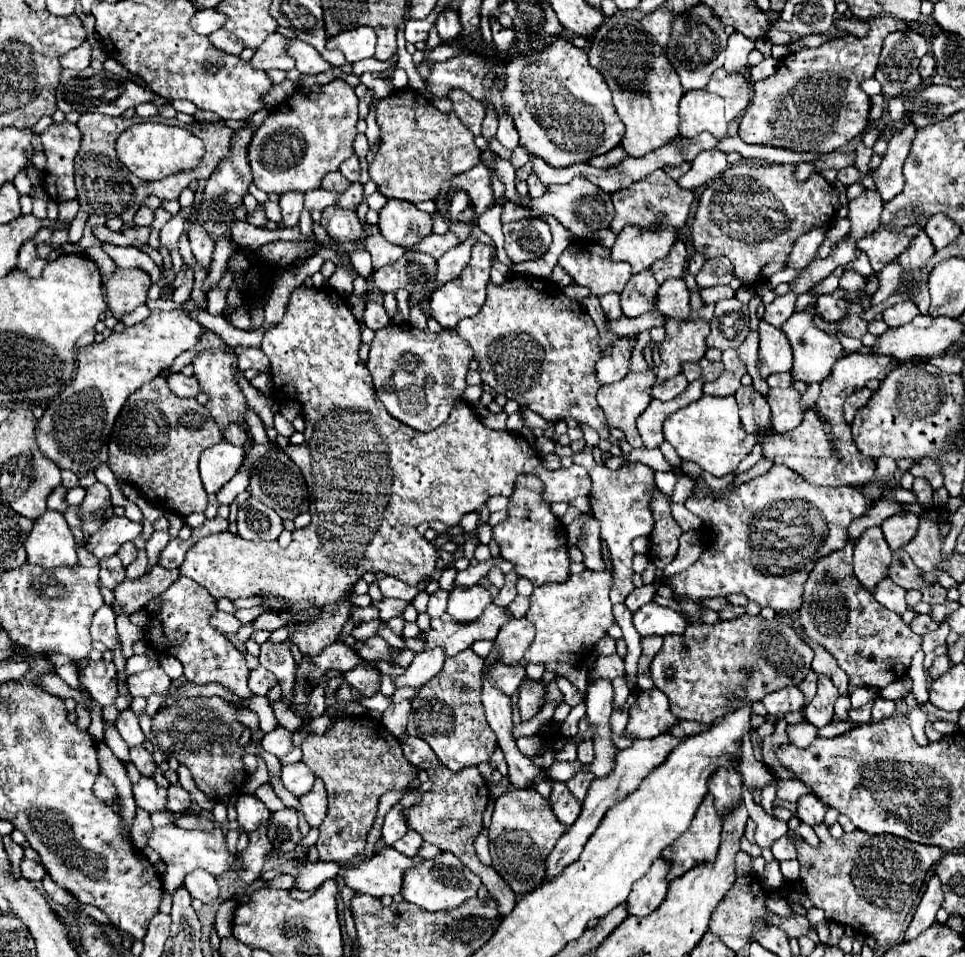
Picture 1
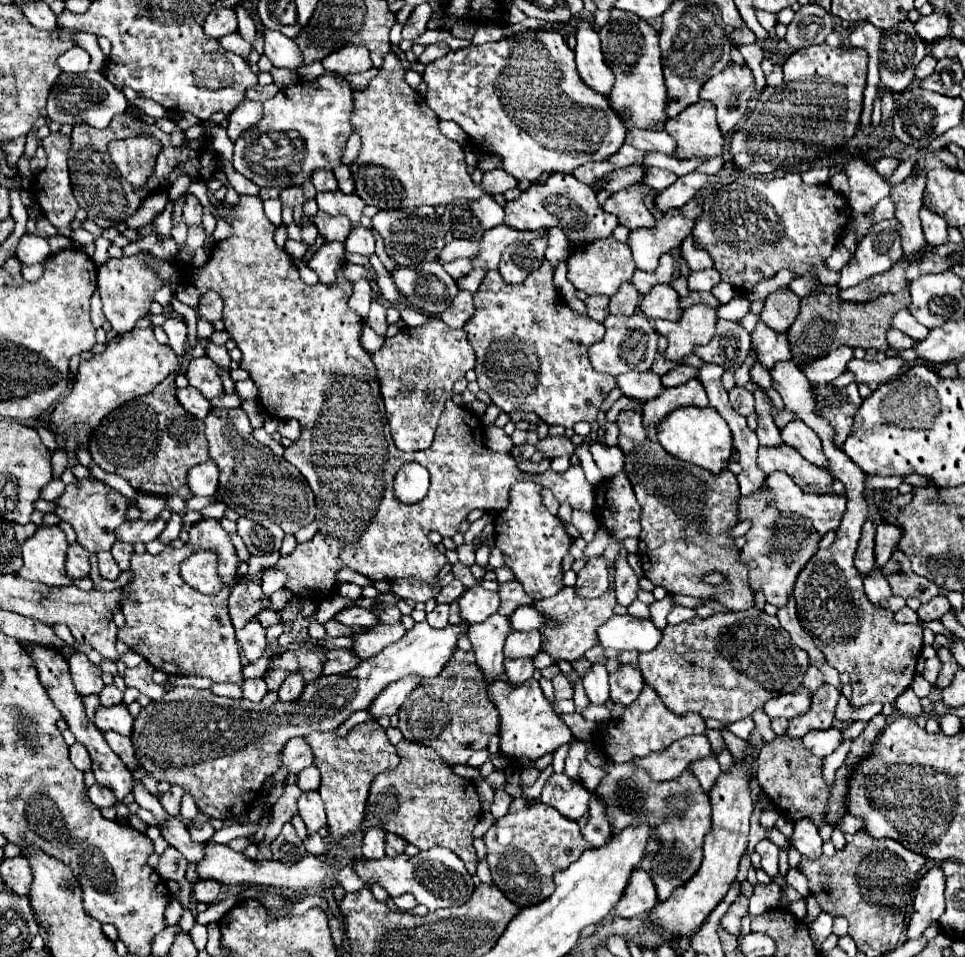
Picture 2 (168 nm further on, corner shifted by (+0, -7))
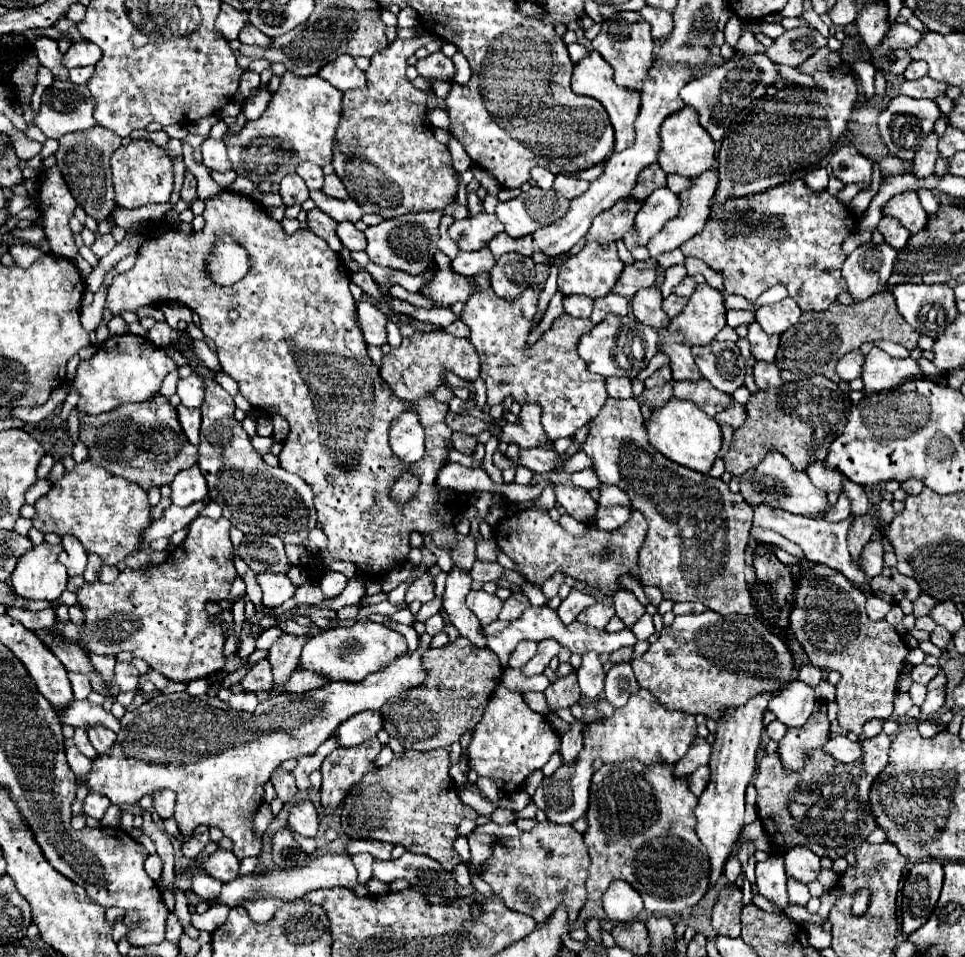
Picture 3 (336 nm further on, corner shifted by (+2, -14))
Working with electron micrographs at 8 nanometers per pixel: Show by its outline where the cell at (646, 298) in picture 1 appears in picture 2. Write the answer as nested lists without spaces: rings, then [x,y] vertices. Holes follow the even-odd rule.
[[[622,283],[622,287],[618,287],[618,295],[610,297],[608,313],[612,313],[612,315],[632,315],[636,311],[638,303],[640,303],[640,293],[630,283]]]

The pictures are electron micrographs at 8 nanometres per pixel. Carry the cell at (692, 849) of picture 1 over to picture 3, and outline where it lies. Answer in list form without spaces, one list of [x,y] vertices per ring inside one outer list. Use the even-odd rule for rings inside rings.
[[[616,762],[604,764],[594,772],[590,784],[590,808],[588,808],[588,832],[584,842],[588,846],[592,864],[588,870],[586,892],[592,900],[602,900],[612,880],[624,880],[642,896],[644,908],[654,914],[678,914],[688,906],[700,902],[708,890],[710,862],[704,844],[696,836],[696,816],[694,808],[698,798],[690,792],[684,778],[670,776],[672,766],[644,766],[640,762]]]

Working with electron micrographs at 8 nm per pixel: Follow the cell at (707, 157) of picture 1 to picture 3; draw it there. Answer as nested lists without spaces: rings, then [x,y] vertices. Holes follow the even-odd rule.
[[[668,188],[656,190],[640,208],[636,214],[636,228],[638,228],[638,238],[640,244],[646,246],[648,240],[662,230],[662,226],[670,220],[676,218],[680,212],[680,196],[674,194]]]

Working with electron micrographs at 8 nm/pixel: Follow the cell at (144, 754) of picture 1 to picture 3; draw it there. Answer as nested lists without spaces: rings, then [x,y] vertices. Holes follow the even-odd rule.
[[[92,726],[92,730],[88,730],[88,738],[98,754],[104,754],[116,744],[116,734],[112,730],[104,730],[102,726]]]

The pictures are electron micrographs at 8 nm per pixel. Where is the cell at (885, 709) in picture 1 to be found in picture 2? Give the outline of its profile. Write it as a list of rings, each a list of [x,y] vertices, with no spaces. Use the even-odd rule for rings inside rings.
[[[876,715],[874,719],[868,721],[868,727],[862,731],[862,735],[852,741],[850,753],[846,755],[844,765],[836,771],[836,781],[828,785],[822,777],[822,759],[818,759],[814,753],[804,749],[804,743],[800,739],[790,739],[788,735],[780,735],[770,743],[764,743],[764,747],[758,753],[758,769],[756,769],[756,779],[766,797],[774,803],[774,807],[790,817],[792,821],[798,821],[802,817],[810,819],[818,829],[828,823],[828,825],[838,825],[846,811],[846,801],[848,801],[848,777],[852,775],[854,767],[872,753],[872,745],[876,743],[878,735],[884,731],[886,719],[884,715]]]

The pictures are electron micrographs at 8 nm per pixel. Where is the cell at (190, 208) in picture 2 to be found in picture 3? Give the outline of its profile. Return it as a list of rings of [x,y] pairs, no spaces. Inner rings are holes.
[[[186,170],[186,178],[184,178],[184,186],[182,186],[180,198],[182,198],[188,206],[192,206],[192,202],[198,198],[198,194],[196,194],[196,178],[194,178],[188,170]]]

